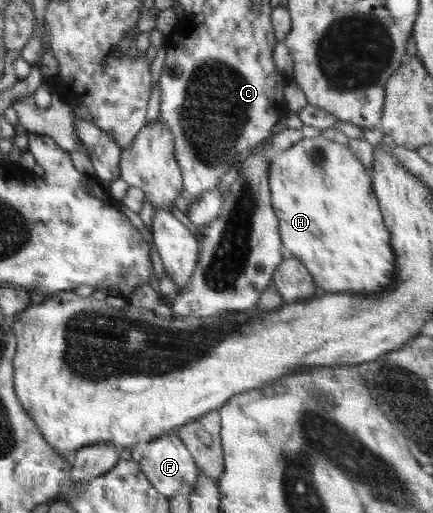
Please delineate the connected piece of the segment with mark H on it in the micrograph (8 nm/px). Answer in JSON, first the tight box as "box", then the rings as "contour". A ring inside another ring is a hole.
{"box":[269,136,396,294],"contour":[[[323,136],[300,139],[290,149],[273,157],[269,169],[269,190],[282,243],[312,274],[320,292],[378,294],[392,284],[396,257],[374,195],[371,174],[366,173],[364,165],[347,145]]]}

